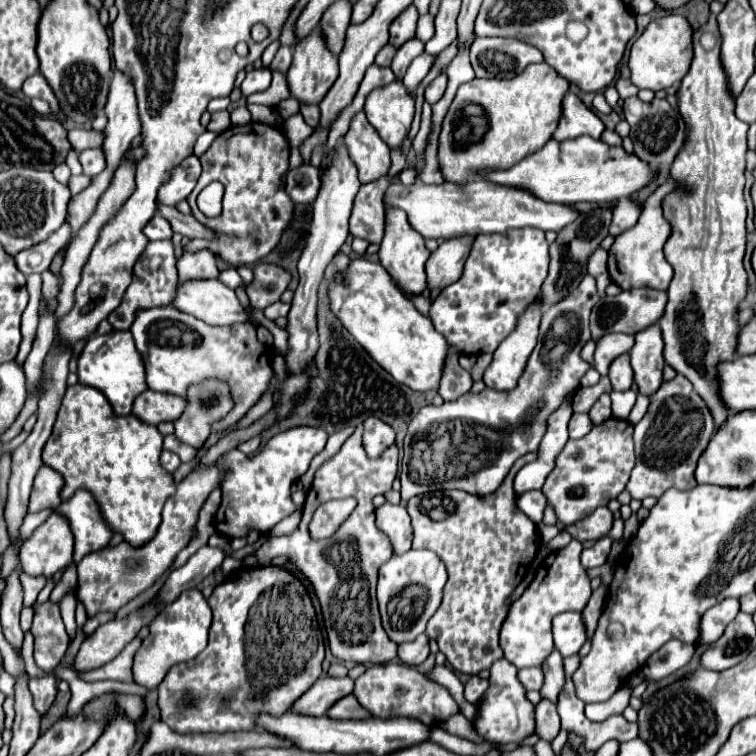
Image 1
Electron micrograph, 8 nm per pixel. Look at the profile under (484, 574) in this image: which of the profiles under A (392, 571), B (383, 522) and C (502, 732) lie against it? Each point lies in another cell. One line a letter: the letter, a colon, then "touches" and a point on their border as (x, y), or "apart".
A: touches (445, 582)
B: touches (410, 524)
C: touches (494, 661)

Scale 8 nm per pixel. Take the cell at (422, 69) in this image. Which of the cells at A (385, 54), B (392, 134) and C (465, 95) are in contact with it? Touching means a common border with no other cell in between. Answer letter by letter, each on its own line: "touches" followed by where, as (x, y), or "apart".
A: apart
B: touches (407, 89)
C: apart

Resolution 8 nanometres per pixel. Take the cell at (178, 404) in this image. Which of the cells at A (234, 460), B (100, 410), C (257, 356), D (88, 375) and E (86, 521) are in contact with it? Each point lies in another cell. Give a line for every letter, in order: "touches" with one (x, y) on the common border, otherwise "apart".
A: apart
B: touches (143, 420)
C: touches (166, 392)
D: touches (135, 398)
E: apart

